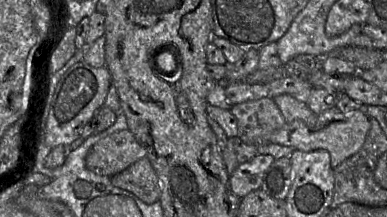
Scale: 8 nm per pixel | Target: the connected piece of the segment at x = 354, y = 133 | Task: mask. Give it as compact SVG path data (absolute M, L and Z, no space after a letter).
M334 107L318 114L317 122L312 129L301 120L286 123L271 136L269 143L289 146L304 152L326 150L330 154L330 164L334 169L360 150L369 130L370 118L362 108L356 111L341 112Z

